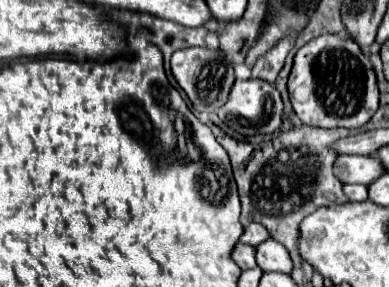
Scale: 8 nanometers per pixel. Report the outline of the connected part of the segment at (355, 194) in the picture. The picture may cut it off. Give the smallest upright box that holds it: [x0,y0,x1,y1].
[344,184,368,202]

